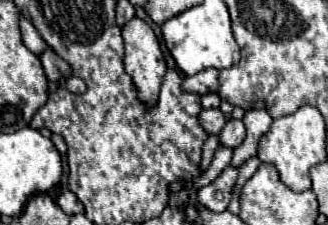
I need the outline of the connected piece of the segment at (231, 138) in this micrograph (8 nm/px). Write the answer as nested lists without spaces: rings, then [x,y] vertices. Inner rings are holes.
[[[229,119],[219,133],[219,145],[223,147],[235,149],[243,143],[243,139],[245,139],[245,127],[243,127],[243,121],[237,121],[237,119]]]

